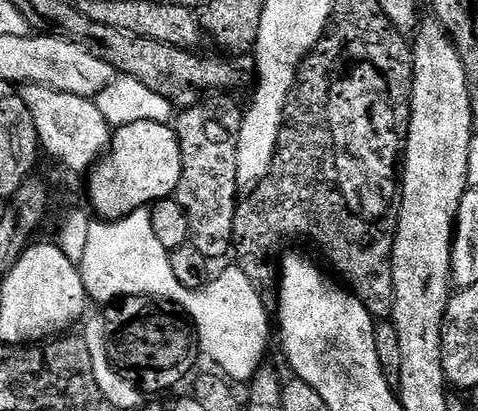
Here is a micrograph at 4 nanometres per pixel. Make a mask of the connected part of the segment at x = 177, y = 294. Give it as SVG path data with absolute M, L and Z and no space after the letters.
M142 209L139 211L133 211L127 217L122 219L111 219L108 221L93 221L91 222L91 230L87 232L87 249L83 253L83 261L79 264L79 270L81 273L81 280L85 286L85 294L90 300L93 299L100 305L108 305L118 297L124 297L126 295L151 295L155 299L162 300L167 303L172 303L175 307L180 307L186 315L193 321L194 327L197 328L197 341L200 350L214 363L216 370L220 374L224 375L226 379L232 381L237 385L248 384L249 380L255 377L255 373L261 370L263 364L266 362L265 354L269 351L269 311L270 308L261 300L261 294L255 289L255 285L251 285L251 281L247 281L247 273L243 273L240 266L233 265L229 267L221 276L210 278L210 281L206 287L199 288L198 291L189 291L183 285L179 285L178 279L175 277L175 272L171 270L171 261L169 260L169 252L163 249L163 245L159 245L159 241L155 238L155 232L151 230L151 217L148 210Z

